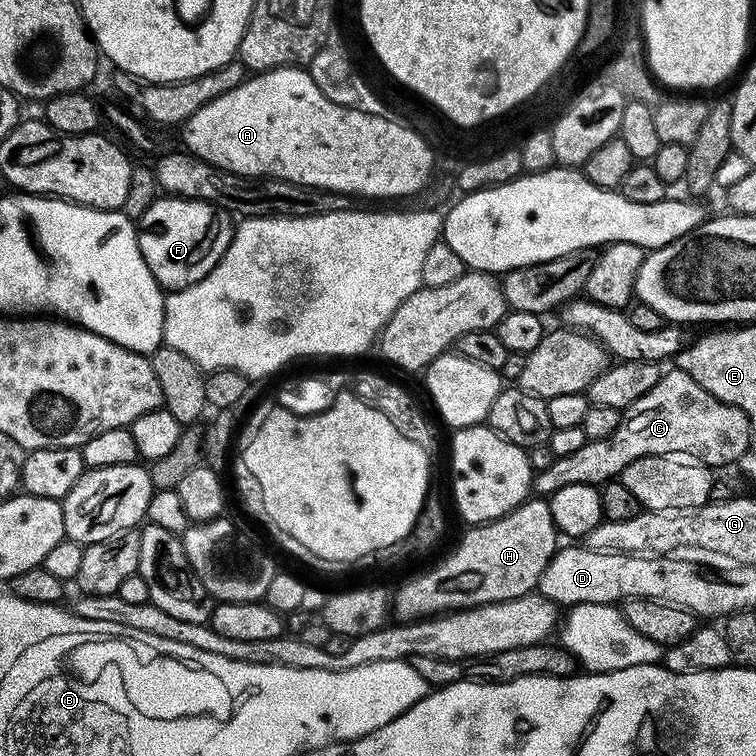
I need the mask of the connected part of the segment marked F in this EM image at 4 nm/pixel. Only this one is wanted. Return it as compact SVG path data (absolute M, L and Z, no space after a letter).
M167 194L159 198L138 219L138 246L161 289L189 288L210 274L230 246L234 220L231 215L221 214L217 205L204 200L183 200L181 196Z

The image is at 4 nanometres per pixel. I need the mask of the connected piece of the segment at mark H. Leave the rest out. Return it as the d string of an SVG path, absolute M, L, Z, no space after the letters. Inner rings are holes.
M529 498L524 503L517 506L514 510L510 510L502 518L497 520L491 520L488 524L478 524L467 529L468 533L457 542L452 548L452 553L449 556L444 556L440 561L437 562L433 568L428 568L425 572L420 572L417 576L412 576L400 589L397 590L396 596L394 592L394 608L401 612L401 617L407 618L409 621L423 620L425 618L434 618L439 614L447 614L457 610L463 610L466 608L476 608L480 604L497 604L503 600L513 600L519 596L527 596L539 585L542 574L546 570L546 566L553 558L556 557L558 551L558 533L554 526L554 514L550 514L550 506L548 505L547 499L544 498Z

